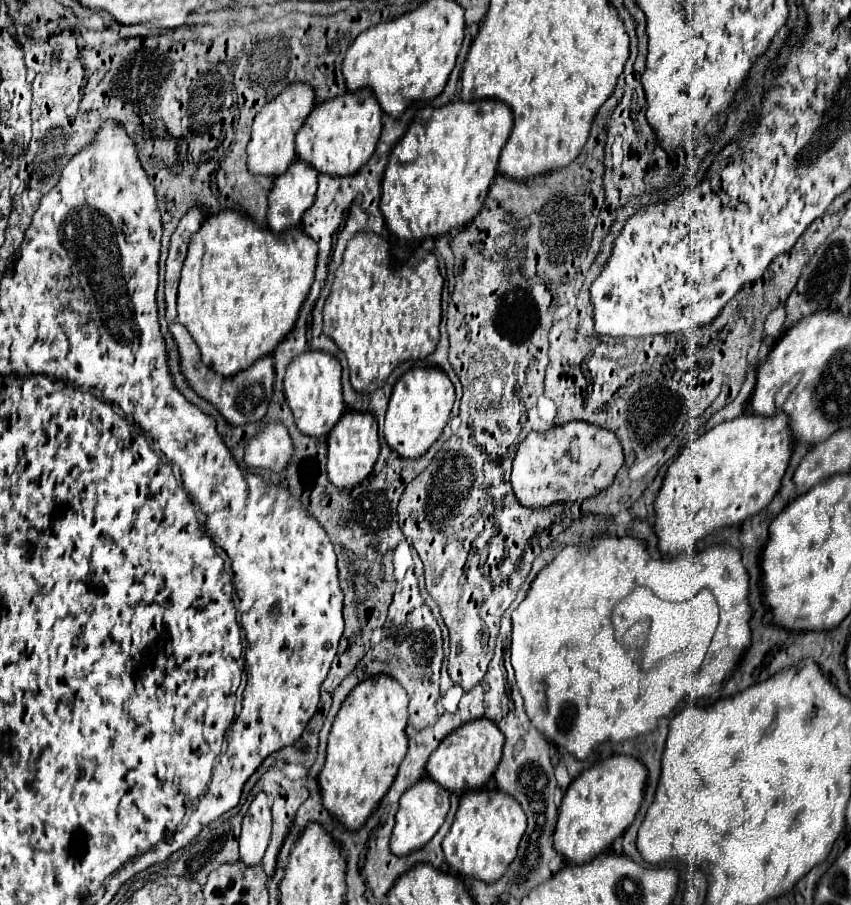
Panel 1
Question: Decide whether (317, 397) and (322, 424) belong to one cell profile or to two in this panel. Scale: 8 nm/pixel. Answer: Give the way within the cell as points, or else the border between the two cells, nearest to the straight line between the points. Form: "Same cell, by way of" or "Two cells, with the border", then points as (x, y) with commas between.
Same cell, by way of (312, 414)

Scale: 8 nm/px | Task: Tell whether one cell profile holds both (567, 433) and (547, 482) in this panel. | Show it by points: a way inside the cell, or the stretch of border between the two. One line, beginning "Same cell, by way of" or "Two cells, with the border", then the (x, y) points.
Same cell, by way of (545, 458), (550, 464)

